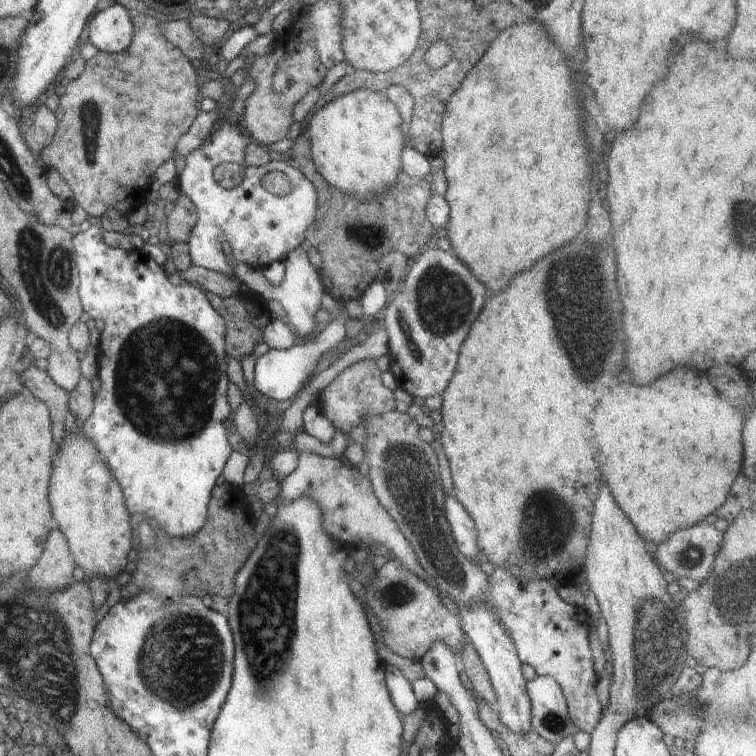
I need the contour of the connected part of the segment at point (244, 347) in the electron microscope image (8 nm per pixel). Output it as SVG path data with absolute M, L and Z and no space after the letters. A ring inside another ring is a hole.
M209 291L206 292L210 304L218 311L226 324L226 354L228 358L234 358L242 362L242 360L251 355L254 347L264 342L262 334L264 328L272 322L272 315L267 308L266 300L258 293L243 292L234 293L230 297L220 297Z

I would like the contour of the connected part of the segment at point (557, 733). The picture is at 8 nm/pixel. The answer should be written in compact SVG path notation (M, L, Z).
M550 675L527 681L526 694L532 713L531 729L544 740L559 743L578 729L570 718L561 686Z

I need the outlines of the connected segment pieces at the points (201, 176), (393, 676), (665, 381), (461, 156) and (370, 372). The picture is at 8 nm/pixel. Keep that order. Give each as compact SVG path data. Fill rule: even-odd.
M223 121L216 132L192 150L178 177L182 194L192 201L198 214L196 226L187 240L190 258L194 266L204 266L206 270L214 270L214 274L226 276L234 275L234 262L244 262L263 270L271 262L284 262L292 250L304 245L306 230L315 219L317 197L312 183L282 159L264 166L246 165L244 155L251 137L232 125ZM224 162L237 163L245 168L243 180L231 189L223 188L214 180L214 168ZM268 172L286 172L292 192L286 196L274 196L268 192L262 186Z
M385 664L385 686L400 716L411 714L418 708L419 700L412 690L410 682L404 674L391 664Z
M692 368L670 372L648 386L634 386L626 382L620 384L620 390L612 388L602 400L598 400L592 426L598 440L598 468L608 474L618 506L622 506L622 512L628 514L650 549L660 545L674 531L696 526L714 510L724 508L733 482L741 473L742 414L732 404L718 398L706 376Z
M523 18L495 36L482 58L447 100L441 134L444 174L448 181L444 198L450 208L450 220L444 235L450 241L452 252L486 286L488 296L502 288L514 270L530 268L532 260L548 256L586 230L590 162L580 128L580 106L572 84L570 68L562 52L554 46L554 36L546 24ZM518 160L522 162L520 172ZM504 260L504 274L498 276L498 266ZM510 260L514 260L516 268L510 266Z
M366 358L350 364L326 386L319 409L330 420L335 430L340 430L348 436L350 430L354 426L360 425L360 420L368 412L382 414L382 412L394 411L394 391L386 388L382 383L382 372L380 372L375 360Z

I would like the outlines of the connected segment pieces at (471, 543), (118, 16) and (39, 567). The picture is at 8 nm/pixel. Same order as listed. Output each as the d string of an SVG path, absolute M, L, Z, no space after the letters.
M444 496L444 516L446 516L448 526L452 530L452 536L458 550L468 560L479 559L482 556L480 548L478 548L476 524L470 518L470 514L464 510L464 506L460 502L456 502L456 497L453 496Z
M117 1L93 16L88 24L88 42L110 54L126 51L134 36L133 22L128 9Z
M51 529L38 562L28 571L24 584L28 588L48 588L48 590L64 590L75 582L72 572L76 564L66 536L58 529Z

